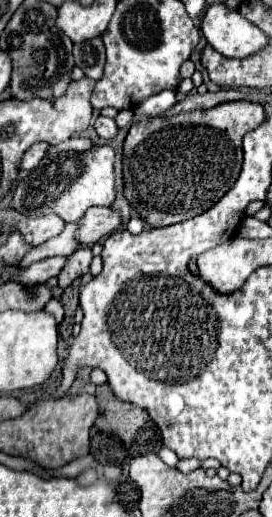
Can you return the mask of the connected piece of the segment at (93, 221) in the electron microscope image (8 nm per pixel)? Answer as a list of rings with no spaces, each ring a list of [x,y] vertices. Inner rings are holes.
[[[88,208],[88,212],[78,220],[80,228],[76,230],[76,240],[80,240],[80,246],[92,246],[102,236],[112,234],[120,224],[122,218],[112,208]]]

